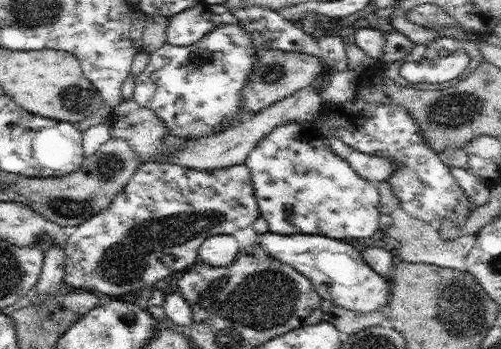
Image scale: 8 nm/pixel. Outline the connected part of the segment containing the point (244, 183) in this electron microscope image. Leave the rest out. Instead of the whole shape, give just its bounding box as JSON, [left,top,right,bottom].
[63,161,260,298]

